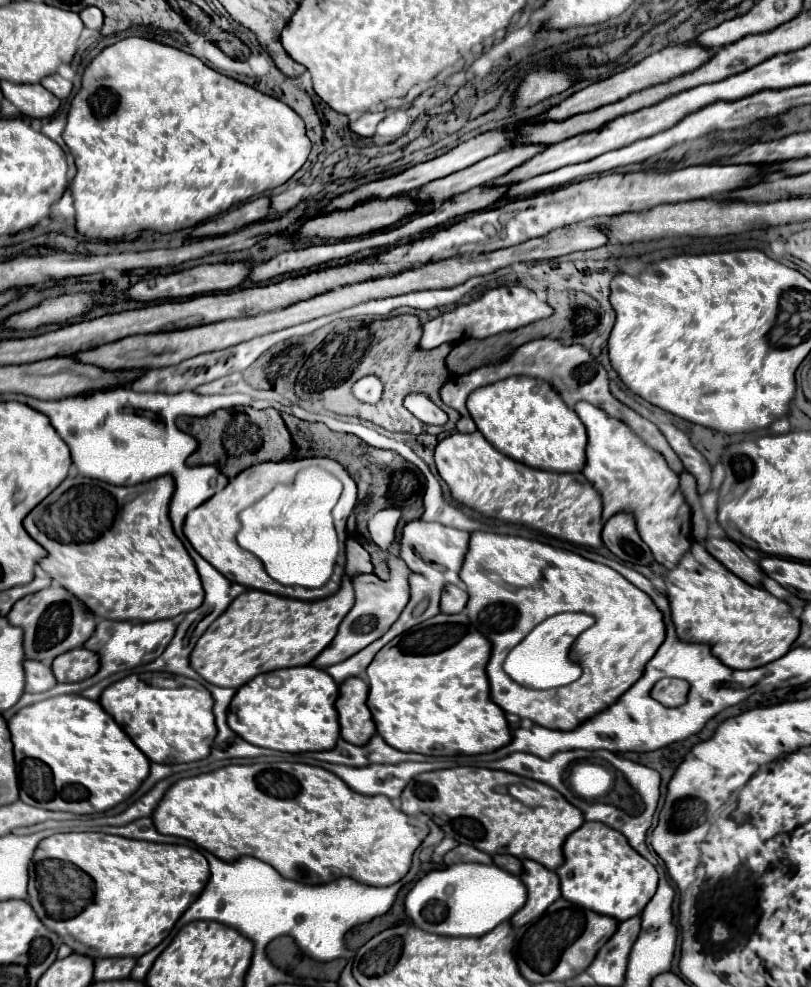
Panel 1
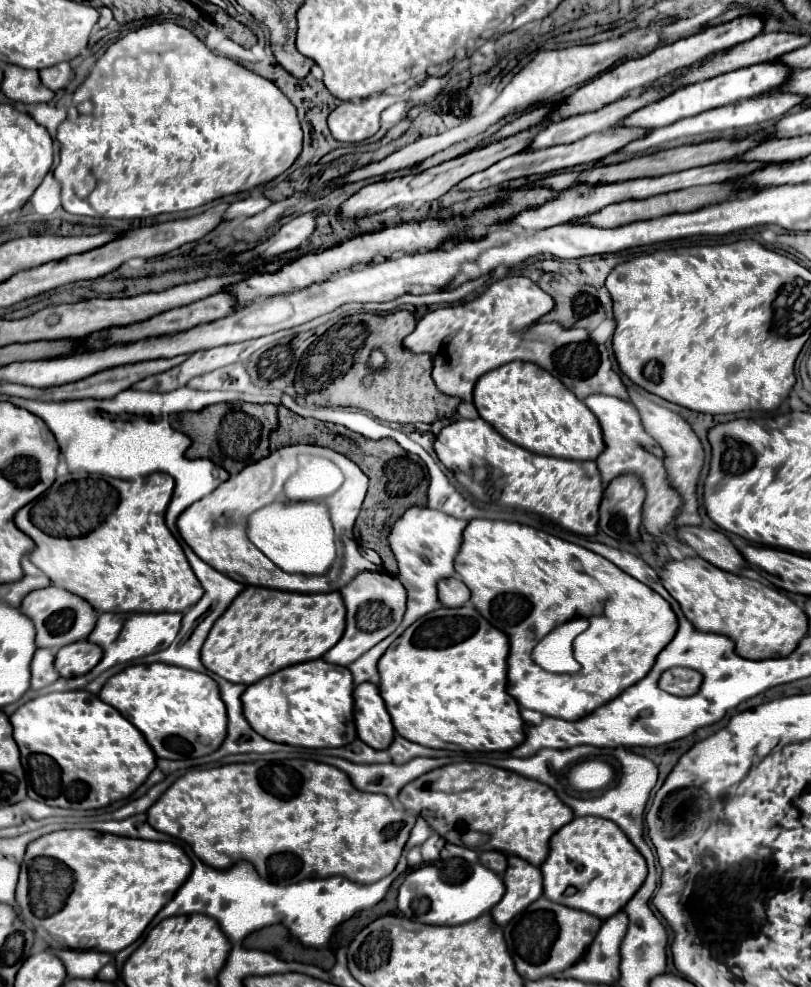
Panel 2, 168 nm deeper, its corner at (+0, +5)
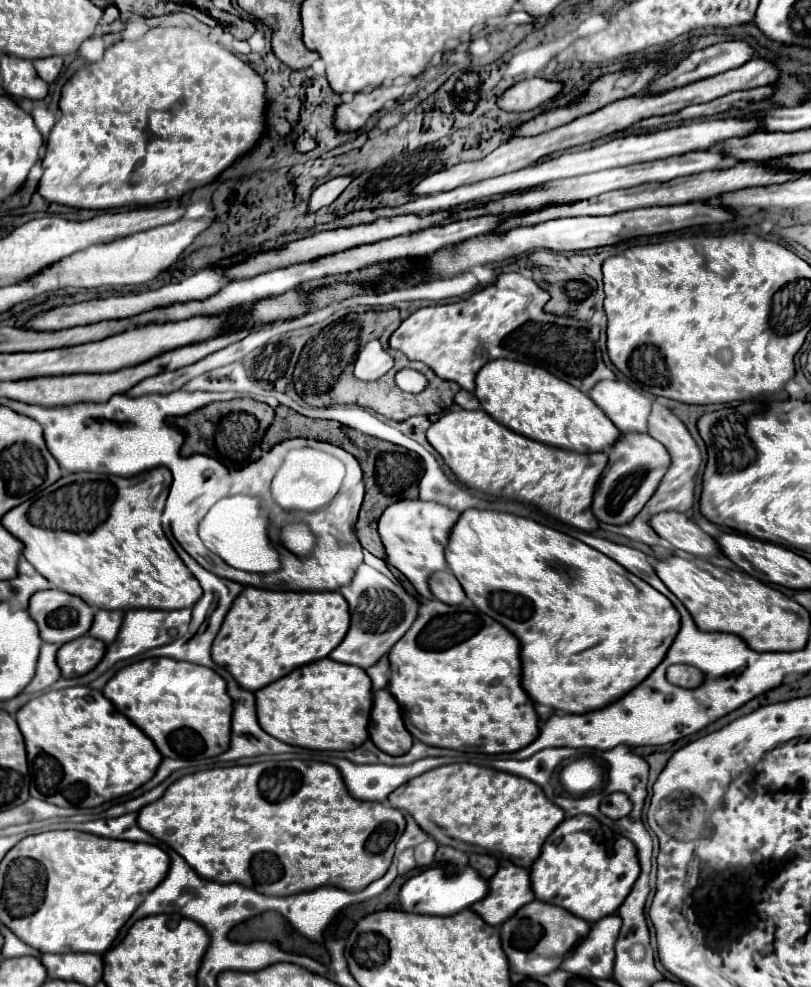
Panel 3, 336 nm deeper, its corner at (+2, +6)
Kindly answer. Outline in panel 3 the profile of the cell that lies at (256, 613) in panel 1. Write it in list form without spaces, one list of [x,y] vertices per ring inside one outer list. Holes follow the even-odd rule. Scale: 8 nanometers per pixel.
[[[244,586],[226,614],[222,628],[212,644],[212,660],[226,668],[236,682],[246,690],[260,690],[266,684],[292,672],[296,666],[326,658],[346,636],[350,624],[348,602],[340,592],[276,592],[254,586]]]

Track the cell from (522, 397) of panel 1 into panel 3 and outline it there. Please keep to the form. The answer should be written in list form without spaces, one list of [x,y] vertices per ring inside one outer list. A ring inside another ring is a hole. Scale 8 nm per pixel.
[[[516,360],[488,362],[476,376],[476,398],[486,414],[496,422],[540,444],[580,454],[604,452],[612,448],[622,432],[604,416],[600,408],[572,384],[548,374],[544,368]]]

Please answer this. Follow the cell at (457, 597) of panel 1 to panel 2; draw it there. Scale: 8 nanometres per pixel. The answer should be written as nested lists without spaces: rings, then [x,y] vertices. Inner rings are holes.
[[[456,577],[438,581],[438,597],[446,607],[460,607],[470,599],[470,589]]]

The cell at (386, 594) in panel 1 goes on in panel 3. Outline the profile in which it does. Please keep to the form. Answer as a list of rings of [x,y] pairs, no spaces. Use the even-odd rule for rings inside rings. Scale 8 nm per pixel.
[[[362,564],[354,580],[338,592],[346,598],[350,606],[352,622],[346,638],[332,650],[328,658],[342,664],[354,664],[360,668],[372,666],[376,658],[388,654],[388,650],[404,636],[404,632],[412,626],[412,622],[418,616],[418,602],[410,598],[410,594],[402,586],[394,584],[390,578],[370,568],[368,564]]]

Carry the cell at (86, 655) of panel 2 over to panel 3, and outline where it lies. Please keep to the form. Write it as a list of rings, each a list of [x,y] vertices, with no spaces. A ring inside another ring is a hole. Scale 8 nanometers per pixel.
[[[80,636],[72,642],[66,642],[58,650],[58,666],[64,678],[76,678],[92,670],[104,656],[104,642],[92,636]]]

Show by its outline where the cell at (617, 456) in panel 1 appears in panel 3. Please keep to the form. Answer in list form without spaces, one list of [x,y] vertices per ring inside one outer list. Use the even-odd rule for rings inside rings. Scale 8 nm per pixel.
[[[620,380],[598,382],[588,394],[622,432],[644,432],[652,400]]]

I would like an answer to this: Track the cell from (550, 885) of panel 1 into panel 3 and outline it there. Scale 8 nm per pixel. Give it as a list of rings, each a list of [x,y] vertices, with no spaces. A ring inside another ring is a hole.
[[[500,860],[498,872],[488,880],[490,892],[484,902],[476,902],[472,906],[474,912],[480,912],[484,922],[490,926],[504,924],[520,906],[534,900],[532,884],[530,884],[530,870],[516,866],[510,860]]]

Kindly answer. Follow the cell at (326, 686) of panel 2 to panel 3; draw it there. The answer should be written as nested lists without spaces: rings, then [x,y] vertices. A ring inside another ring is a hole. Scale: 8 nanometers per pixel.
[[[330,658],[310,662],[254,692],[258,724],[270,736],[312,750],[352,750],[368,738],[372,690],[362,668]]]

